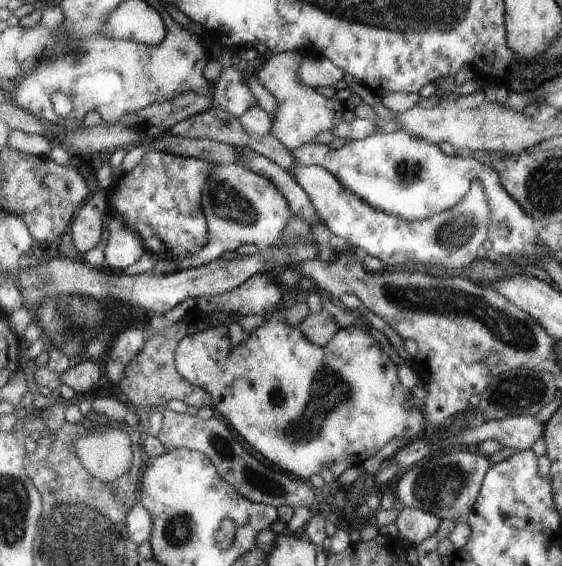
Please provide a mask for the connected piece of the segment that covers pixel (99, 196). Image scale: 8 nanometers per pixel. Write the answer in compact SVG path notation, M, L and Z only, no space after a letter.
M98 189L91 198L77 210L71 222L73 244L80 256L90 252L101 243L104 234L104 214L108 210L108 190Z

